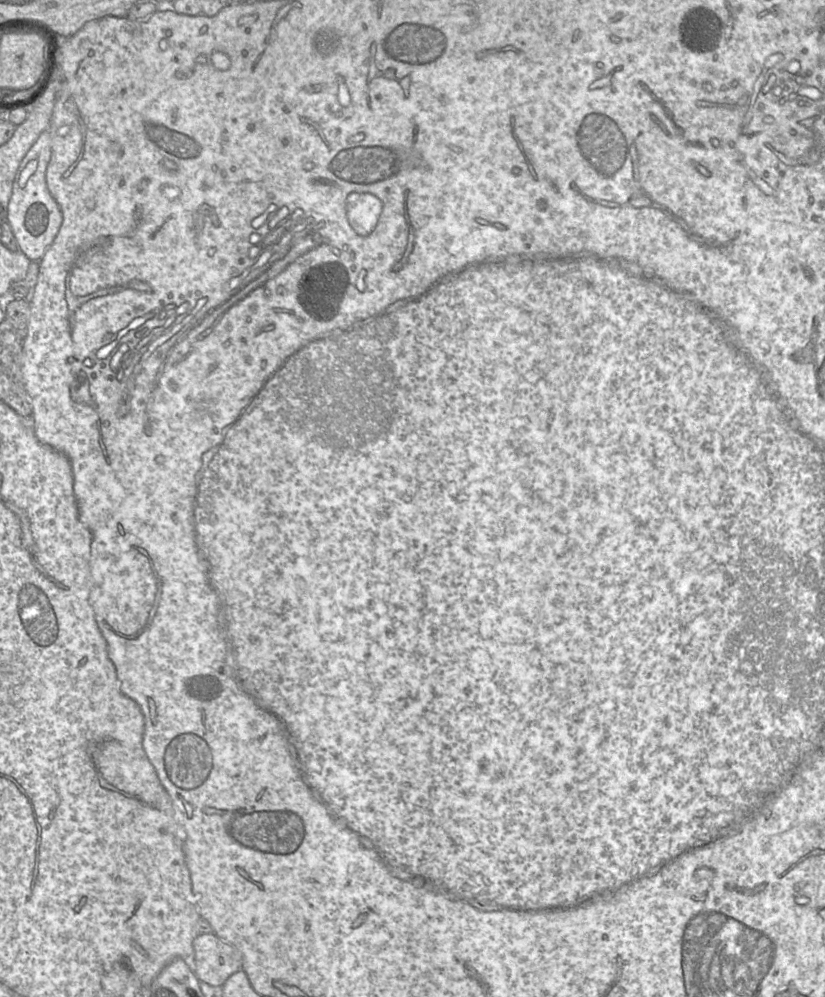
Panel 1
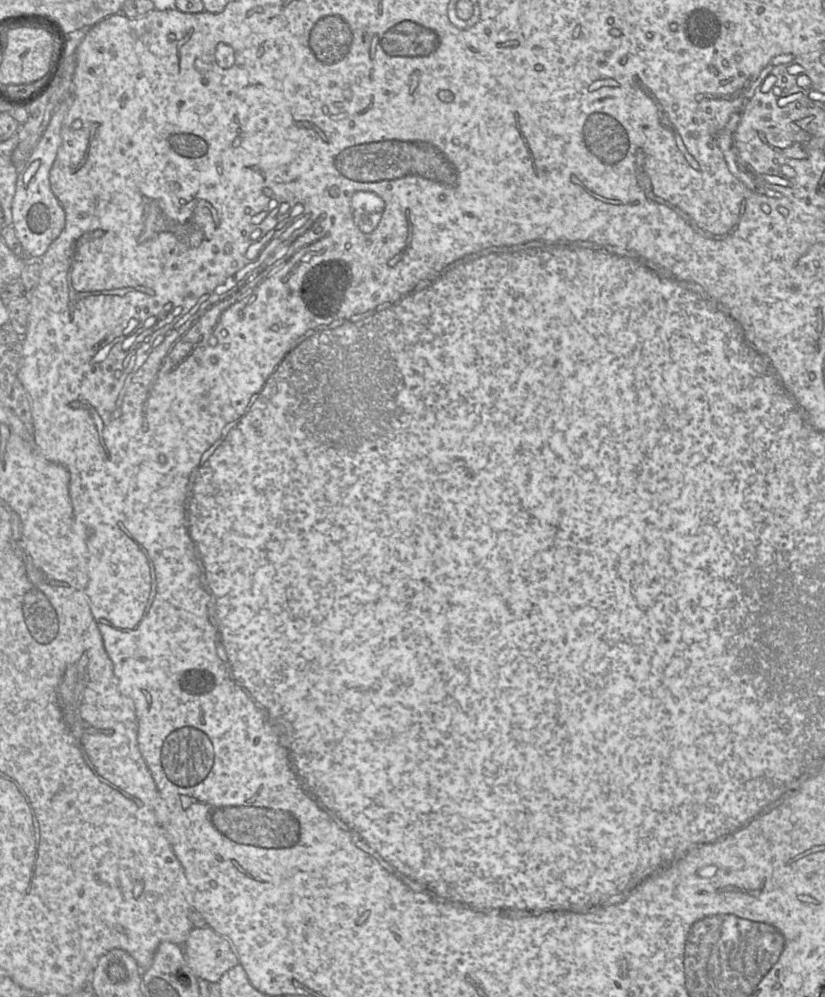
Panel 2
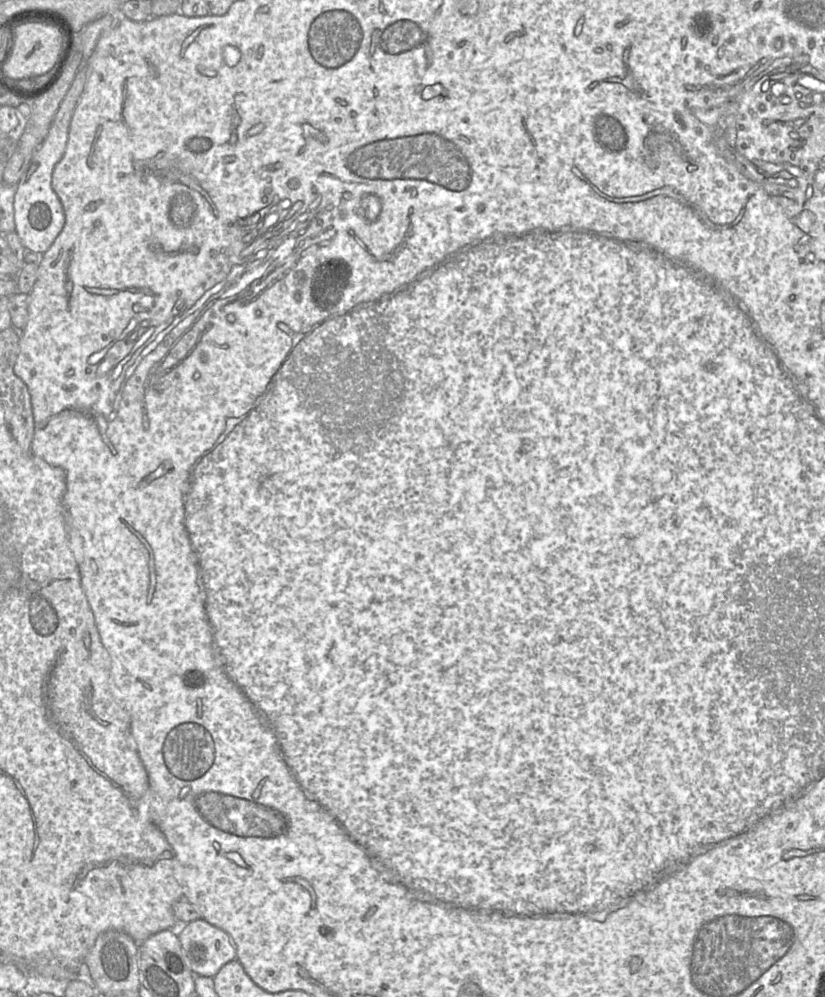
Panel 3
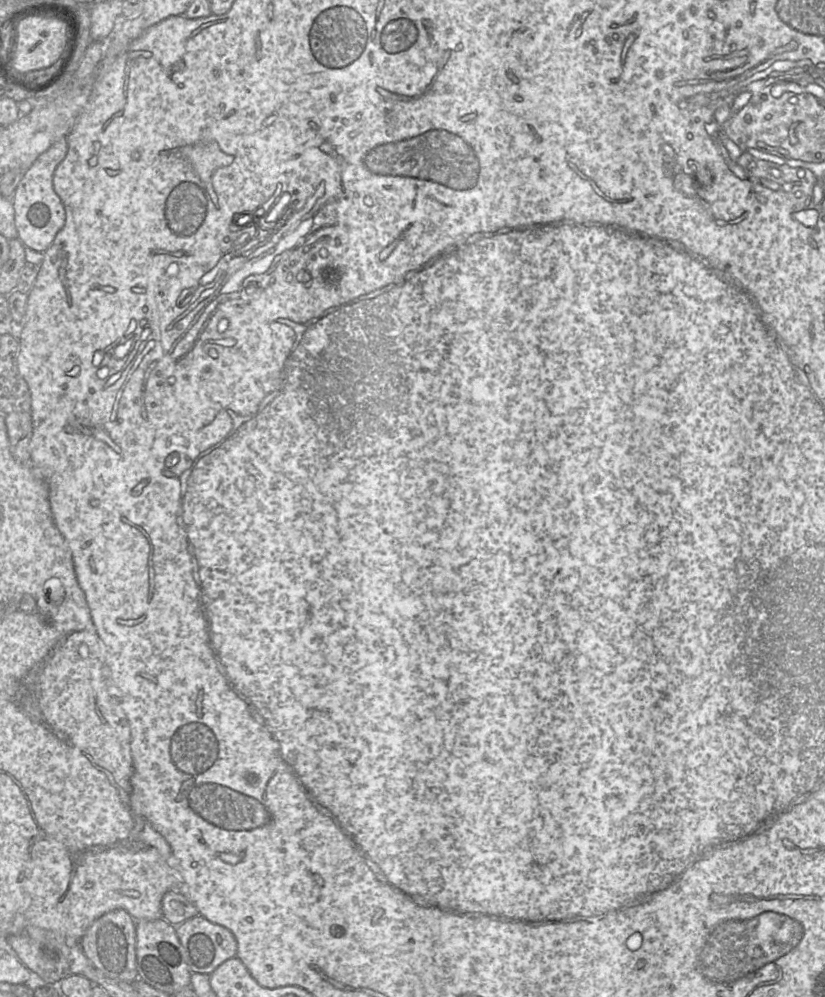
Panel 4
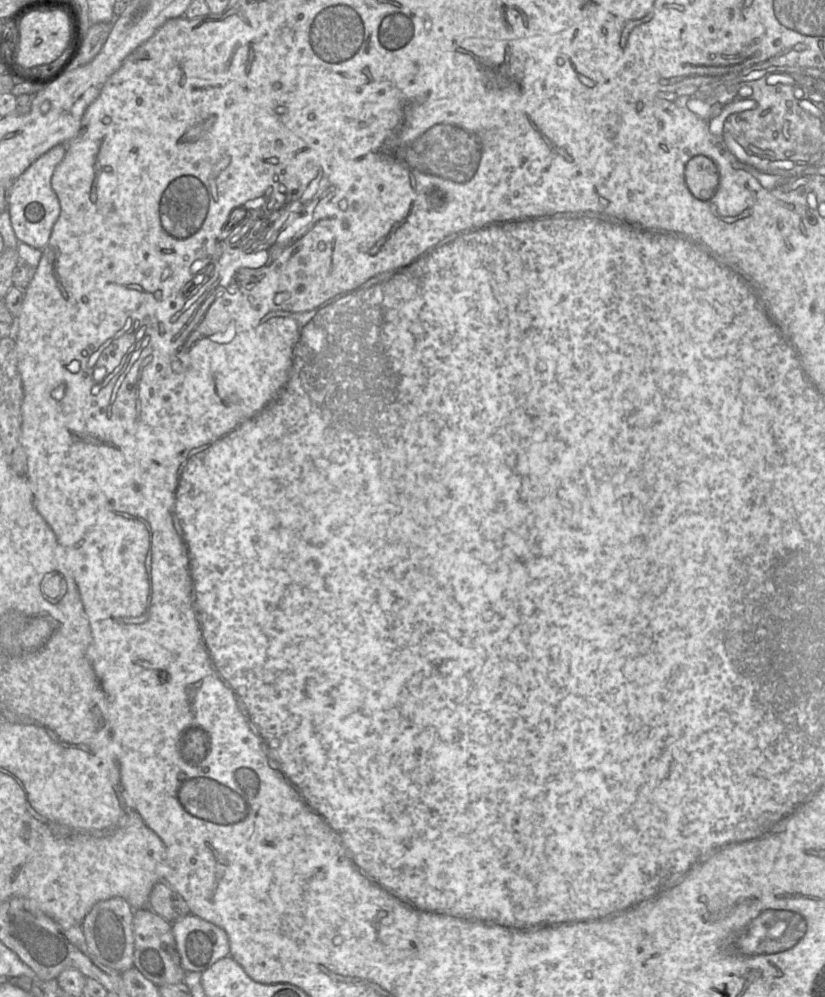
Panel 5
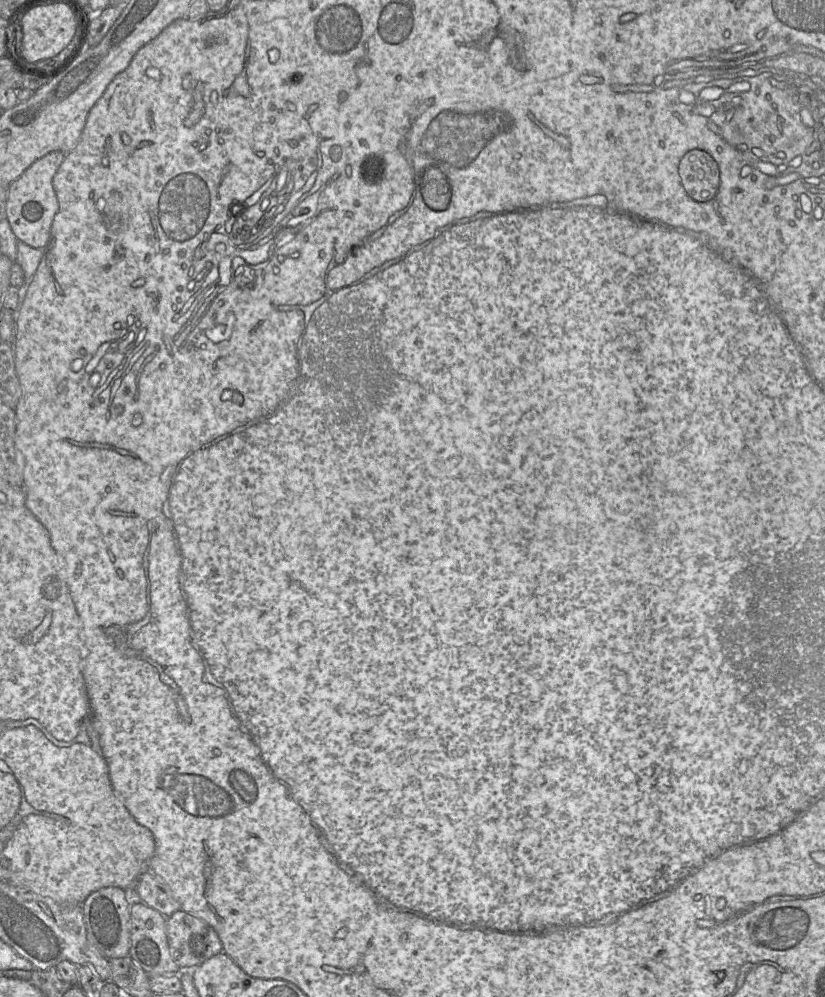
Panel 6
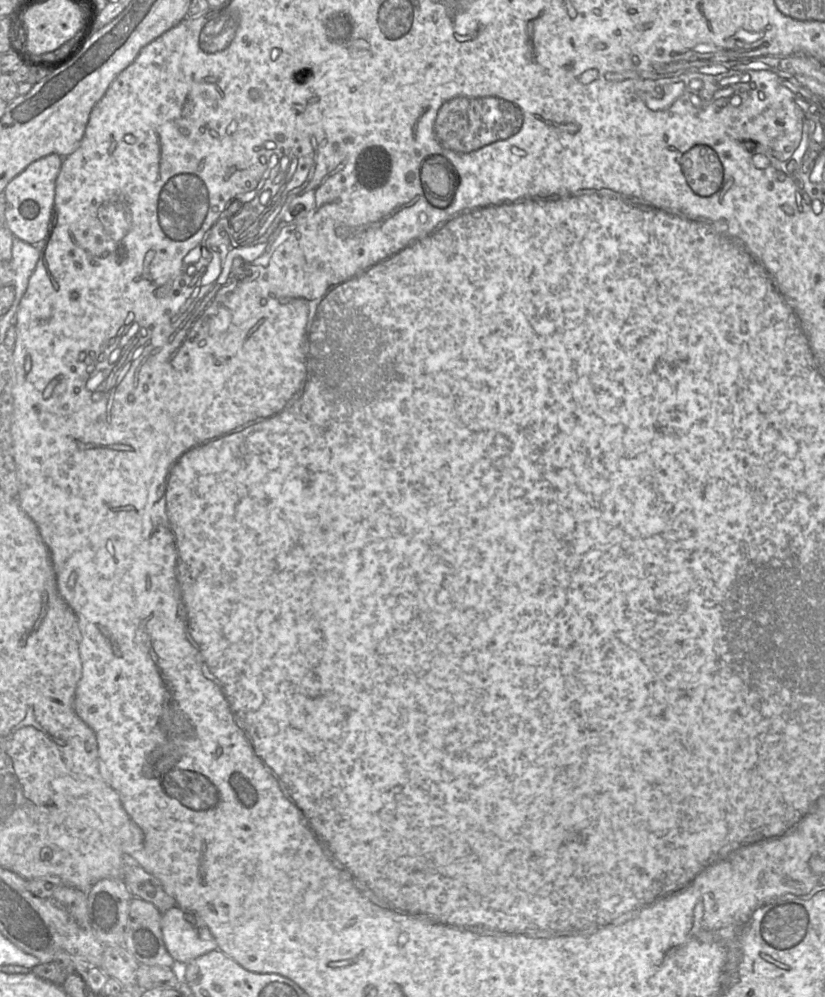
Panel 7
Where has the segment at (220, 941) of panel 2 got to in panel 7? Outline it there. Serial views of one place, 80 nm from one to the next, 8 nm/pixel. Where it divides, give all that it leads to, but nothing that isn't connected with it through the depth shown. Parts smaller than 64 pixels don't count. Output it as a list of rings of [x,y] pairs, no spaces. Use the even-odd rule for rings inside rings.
[[[177,905],[162,913],[161,931],[167,951],[180,967],[218,949],[208,926]]]

